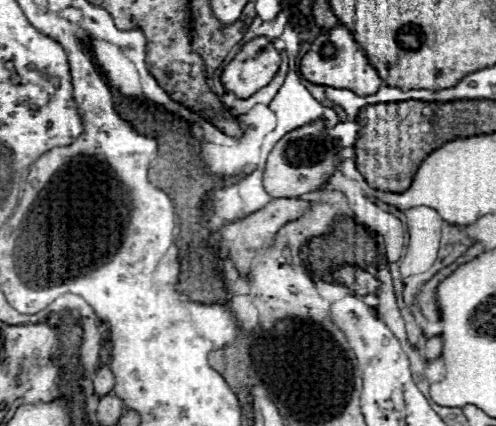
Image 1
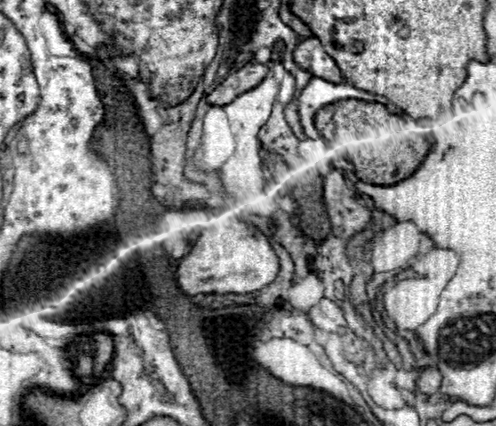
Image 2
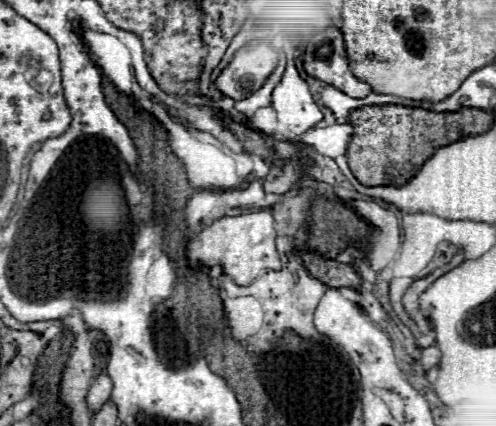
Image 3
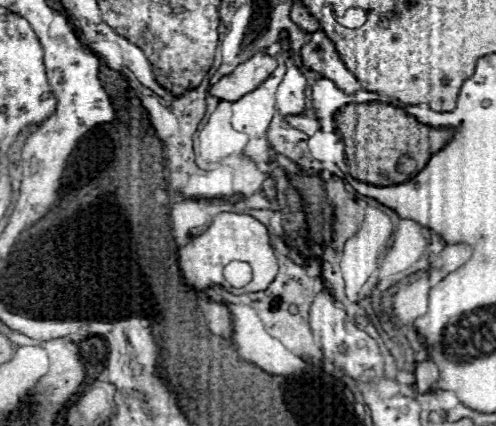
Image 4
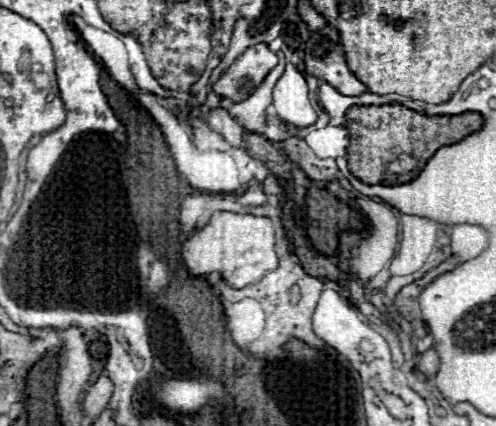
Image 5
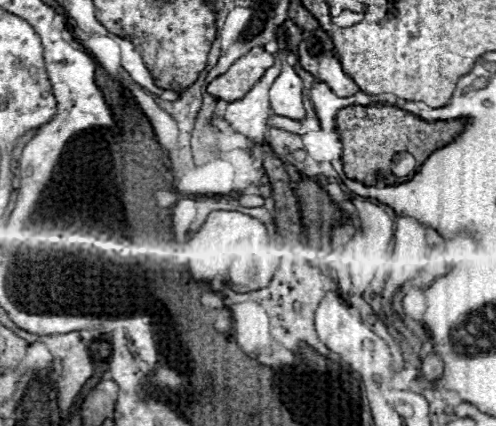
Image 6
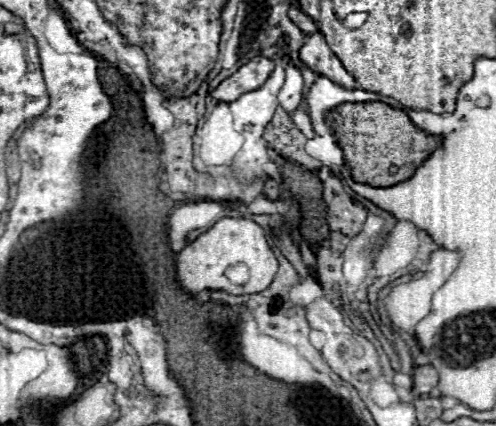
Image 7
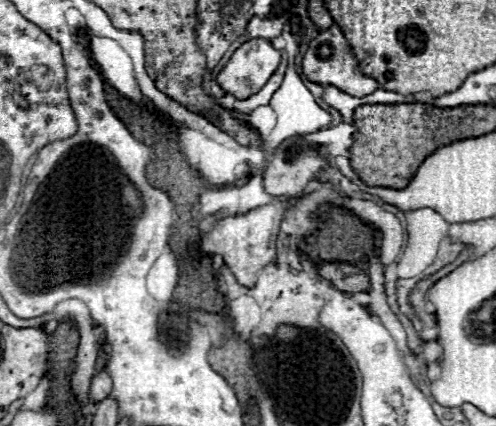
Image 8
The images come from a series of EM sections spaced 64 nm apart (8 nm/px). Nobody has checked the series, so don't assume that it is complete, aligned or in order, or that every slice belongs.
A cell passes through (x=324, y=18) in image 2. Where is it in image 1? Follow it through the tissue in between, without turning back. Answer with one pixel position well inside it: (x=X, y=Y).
(x=425, y=18)

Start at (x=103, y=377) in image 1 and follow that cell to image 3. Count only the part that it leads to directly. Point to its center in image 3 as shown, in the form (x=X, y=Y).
(x=101, y=390)

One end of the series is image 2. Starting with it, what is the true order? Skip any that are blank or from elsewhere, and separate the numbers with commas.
2, 7, 4, 6, 5, 3, 8, 1

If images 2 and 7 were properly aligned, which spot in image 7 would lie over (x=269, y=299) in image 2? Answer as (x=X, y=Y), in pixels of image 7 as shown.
(x=265, y=301)

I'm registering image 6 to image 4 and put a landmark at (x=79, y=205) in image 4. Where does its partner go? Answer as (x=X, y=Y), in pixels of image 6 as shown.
(x=75, y=205)

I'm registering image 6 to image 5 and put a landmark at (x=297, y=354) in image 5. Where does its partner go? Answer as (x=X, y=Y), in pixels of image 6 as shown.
(x=301, y=354)

